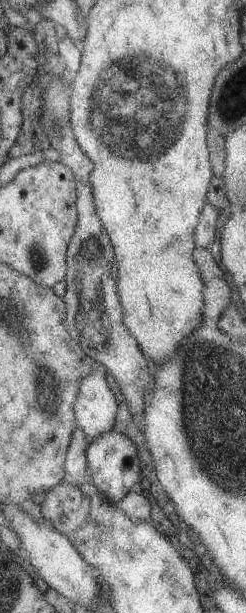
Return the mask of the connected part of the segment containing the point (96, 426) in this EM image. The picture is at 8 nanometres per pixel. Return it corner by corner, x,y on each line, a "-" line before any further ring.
94,373
79,379
73,414
77,427
84,432
87,439
112,429
116,405
116,399
104,377

